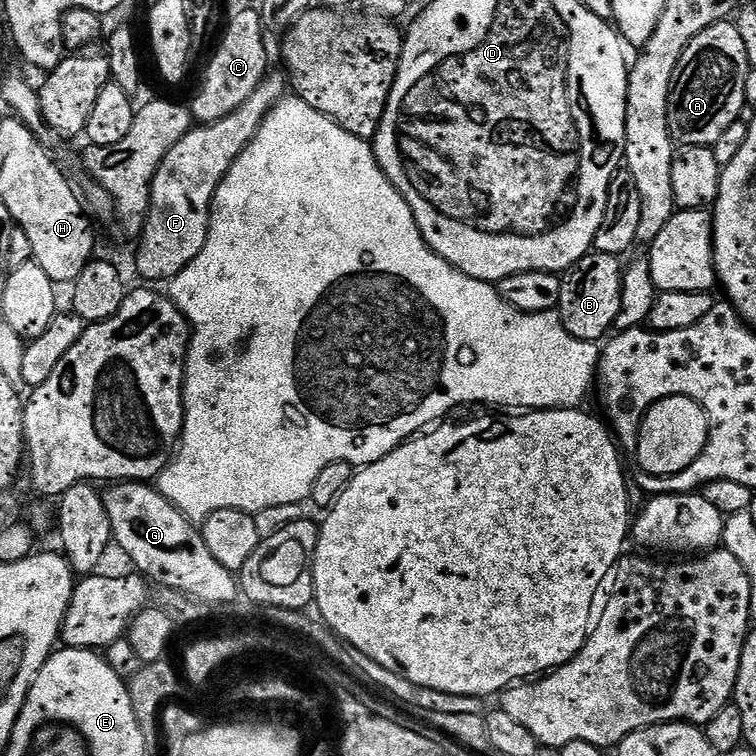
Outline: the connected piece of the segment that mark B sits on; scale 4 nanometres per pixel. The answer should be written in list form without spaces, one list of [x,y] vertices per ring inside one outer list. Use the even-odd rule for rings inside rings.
[[[595,250],[583,256],[573,268],[563,273],[558,311],[564,329],[579,340],[603,341],[613,331],[618,310],[622,306],[623,277],[624,268],[620,256]]]

